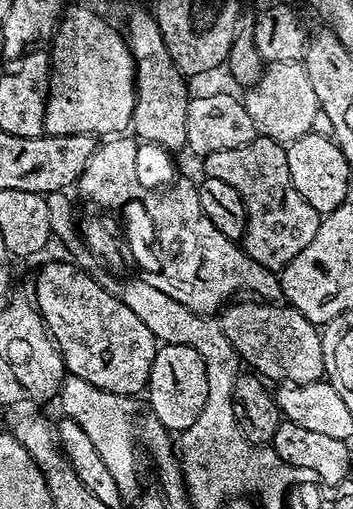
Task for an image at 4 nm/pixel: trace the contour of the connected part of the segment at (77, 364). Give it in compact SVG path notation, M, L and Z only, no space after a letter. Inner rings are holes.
M71 261L48 262L36 274L36 298L34 305L42 316L44 327L52 335L56 347L64 361L64 369L71 377L86 380L86 384L114 392L116 395L135 397L141 395L148 384L150 368L154 364L154 356L158 349L156 337L106 288L102 288L88 274L81 272Z

